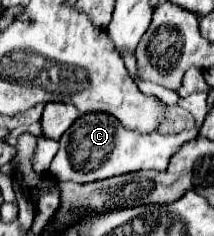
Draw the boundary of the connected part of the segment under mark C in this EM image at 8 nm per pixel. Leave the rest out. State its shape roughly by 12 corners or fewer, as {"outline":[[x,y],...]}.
{"outline":[[88,112],[62,134],[54,178],[92,182],[166,170],[182,142]]}

